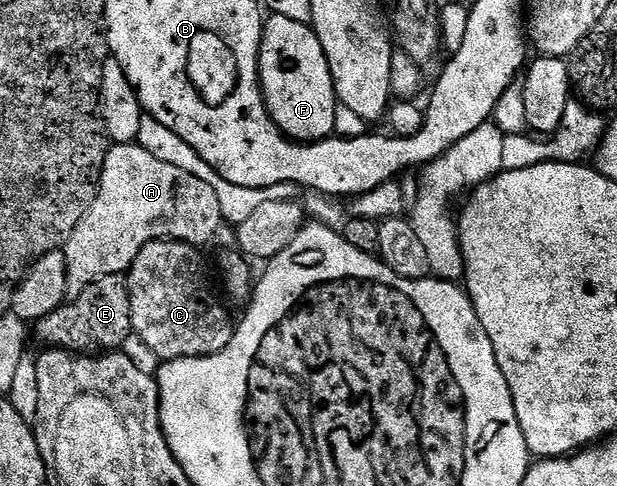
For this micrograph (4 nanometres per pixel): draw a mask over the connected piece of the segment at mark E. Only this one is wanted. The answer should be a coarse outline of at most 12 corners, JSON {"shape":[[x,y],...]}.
{"shape":[[128,281],[94,282],[34,324],[77,354],[123,349],[133,335]]}

